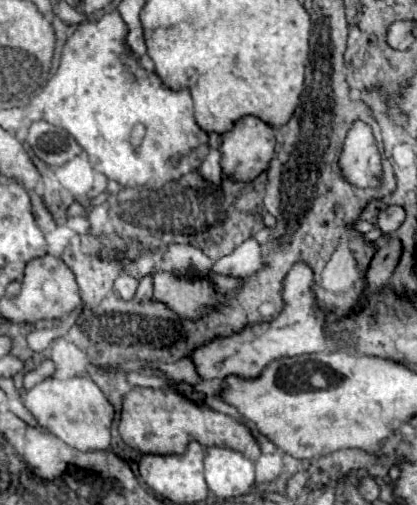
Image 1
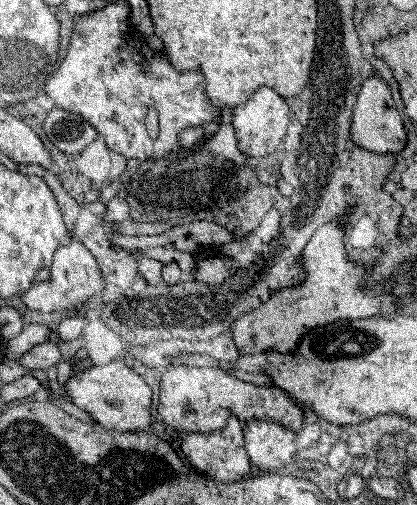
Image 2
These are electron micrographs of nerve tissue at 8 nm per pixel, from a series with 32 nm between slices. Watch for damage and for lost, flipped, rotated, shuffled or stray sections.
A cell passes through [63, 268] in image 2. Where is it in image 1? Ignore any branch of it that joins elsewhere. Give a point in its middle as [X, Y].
[49, 290]

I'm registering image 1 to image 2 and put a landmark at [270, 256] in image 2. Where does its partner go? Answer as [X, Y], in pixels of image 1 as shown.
[244, 285]

